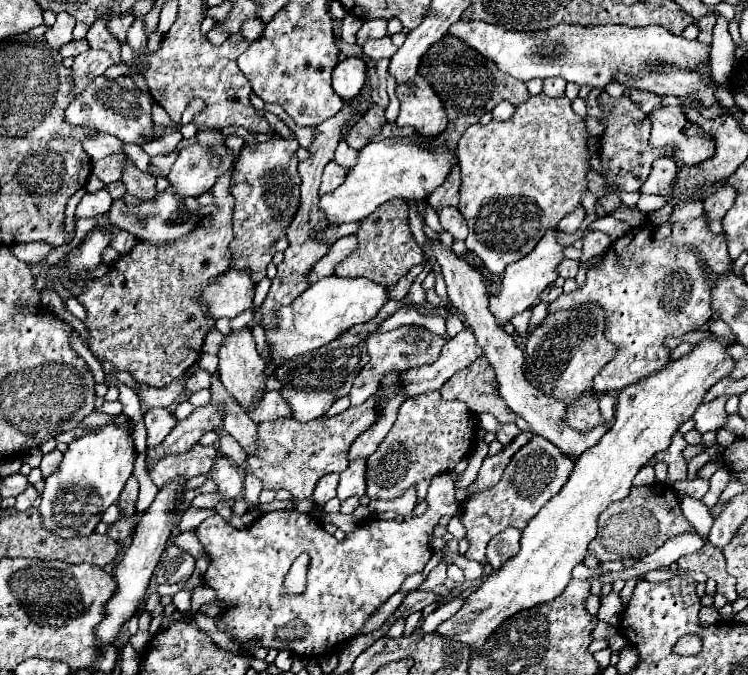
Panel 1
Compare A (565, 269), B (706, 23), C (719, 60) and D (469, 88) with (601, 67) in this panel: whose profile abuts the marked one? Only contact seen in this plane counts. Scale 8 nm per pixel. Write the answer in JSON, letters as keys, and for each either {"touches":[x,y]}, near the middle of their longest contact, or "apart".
{"A":"apart","B":{"touches":[703,42]},"C":{"touches":[709,54]},"D":{"touches":[486,58]}}

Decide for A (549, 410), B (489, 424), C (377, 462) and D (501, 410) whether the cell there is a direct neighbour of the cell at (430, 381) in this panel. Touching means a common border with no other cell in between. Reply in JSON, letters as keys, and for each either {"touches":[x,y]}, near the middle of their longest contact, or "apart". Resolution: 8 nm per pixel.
{"A":{"touches":[476,339]},"B":"apart","C":{"touches":[422,393]},"D":{"touches":[458,370]}}

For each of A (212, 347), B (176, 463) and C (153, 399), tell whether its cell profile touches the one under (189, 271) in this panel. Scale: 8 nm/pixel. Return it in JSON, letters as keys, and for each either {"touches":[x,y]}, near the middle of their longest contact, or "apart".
{"A":{"touches":[204,338]},"B":"apart","C":{"touches":[160,387]}}

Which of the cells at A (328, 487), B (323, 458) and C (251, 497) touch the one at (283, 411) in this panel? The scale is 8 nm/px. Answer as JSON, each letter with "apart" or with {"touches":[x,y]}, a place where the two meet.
{"A":"apart","B":{"touches":[274,419]},"C":"apart"}

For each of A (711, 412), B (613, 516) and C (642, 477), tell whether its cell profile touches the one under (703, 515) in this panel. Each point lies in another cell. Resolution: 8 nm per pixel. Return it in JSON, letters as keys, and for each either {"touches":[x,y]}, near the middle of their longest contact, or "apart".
{"A":"apart","B":{"touches":[684,515]},"C":"apart"}

